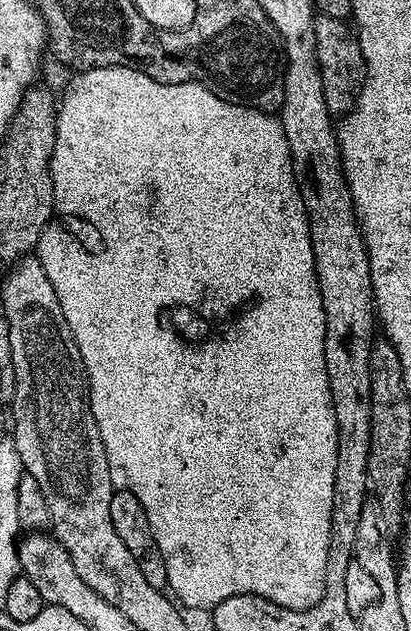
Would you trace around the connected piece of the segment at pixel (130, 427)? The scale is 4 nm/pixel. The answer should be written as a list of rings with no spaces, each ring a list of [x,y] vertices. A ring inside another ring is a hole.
[[[132,66],[91,68],[74,73],[72,77],[69,87],[65,90],[65,95],[60,95],[57,107],[55,152],[51,160],[54,215],[45,231],[41,233],[39,246],[40,249],[43,248],[49,253],[49,258],[47,257],[49,279],[53,282],[55,296],[59,300],[59,308],[63,308],[63,320],[67,320],[67,324],[75,336],[75,344],[81,349],[77,356],[81,366],[85,406],[88,407],[89,417],[93,420],[94,430],[97,430],[102,454],[107,459],[113,489],[135,492],[139,504],[143,504],[143,512],[147,512],[153,539],[163,556],[163,564],[167,564],[168,589],[182,607],[190,606],[193,610],[209,612],[231,596],[254,594],[267,600],[274,608],[280,608],[285,612],[315,608],[315,604],[319,604],[319,600],[323,600],[323,592],[327,588],[327,556],[331,544],[331,512],[335,496],[335,464],[337,463],[337,421],[325,363],[323,296],[319,292],[317,283],[313,242],[309,239],[309,217],[305,215],[301,189],[297,186],[297,177],[293,171],[287,136],[283,132],[280,121],[272,113],[252,110],[250,106],[237,106],[233,102],[223,100],[210,87],[203,86],[199,82],[180,82],[179,84],[157,82],[151,76],[147,76],[144,70]],[[87,364],[93,366],[93,374],[89,374]],[[93,402],[101,402],[101,422],[97,422],[97,410],[93,410]],[[101,426],[109,426],[109,446],[105,446],[105,434],[101,434]]]

